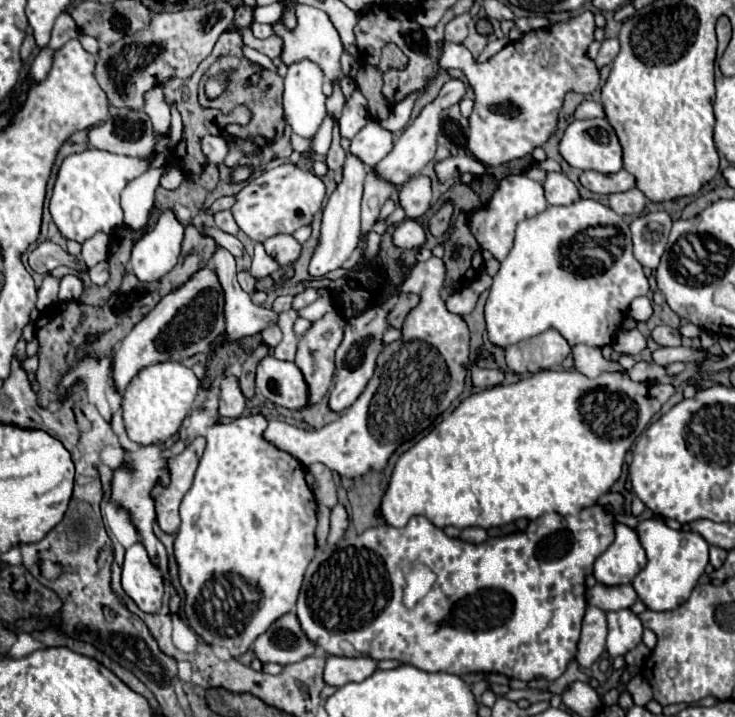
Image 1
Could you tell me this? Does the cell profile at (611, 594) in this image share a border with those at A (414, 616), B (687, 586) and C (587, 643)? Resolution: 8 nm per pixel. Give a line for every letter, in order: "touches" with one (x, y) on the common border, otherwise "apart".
A: touches (585, 596)
B: touches (634, 590)
C: touches (597, 607)

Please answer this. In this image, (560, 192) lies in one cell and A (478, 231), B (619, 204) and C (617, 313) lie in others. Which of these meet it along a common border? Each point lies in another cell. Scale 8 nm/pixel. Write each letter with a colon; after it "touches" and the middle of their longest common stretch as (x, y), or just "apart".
A: touches (544, 194)
B: apart
C: touches (564, 205)

